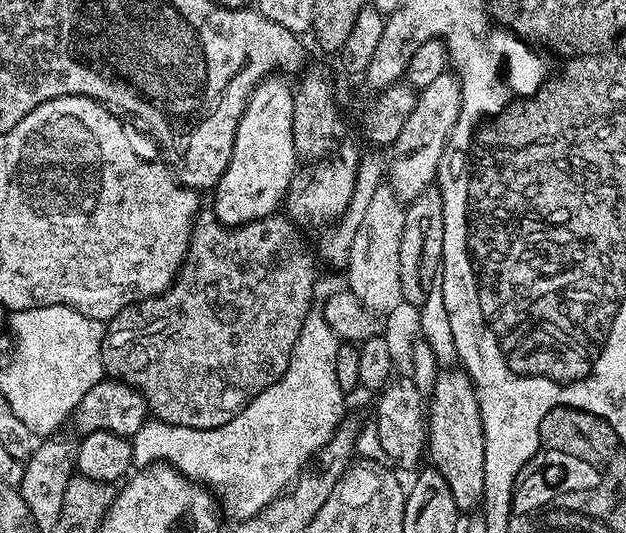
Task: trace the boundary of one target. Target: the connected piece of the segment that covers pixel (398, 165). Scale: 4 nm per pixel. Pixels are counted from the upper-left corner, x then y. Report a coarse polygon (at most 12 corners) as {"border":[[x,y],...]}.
{"border":[[445,71],[422,89],[390,147],[388,183],[407,203],[435,182],[461,110]]}

